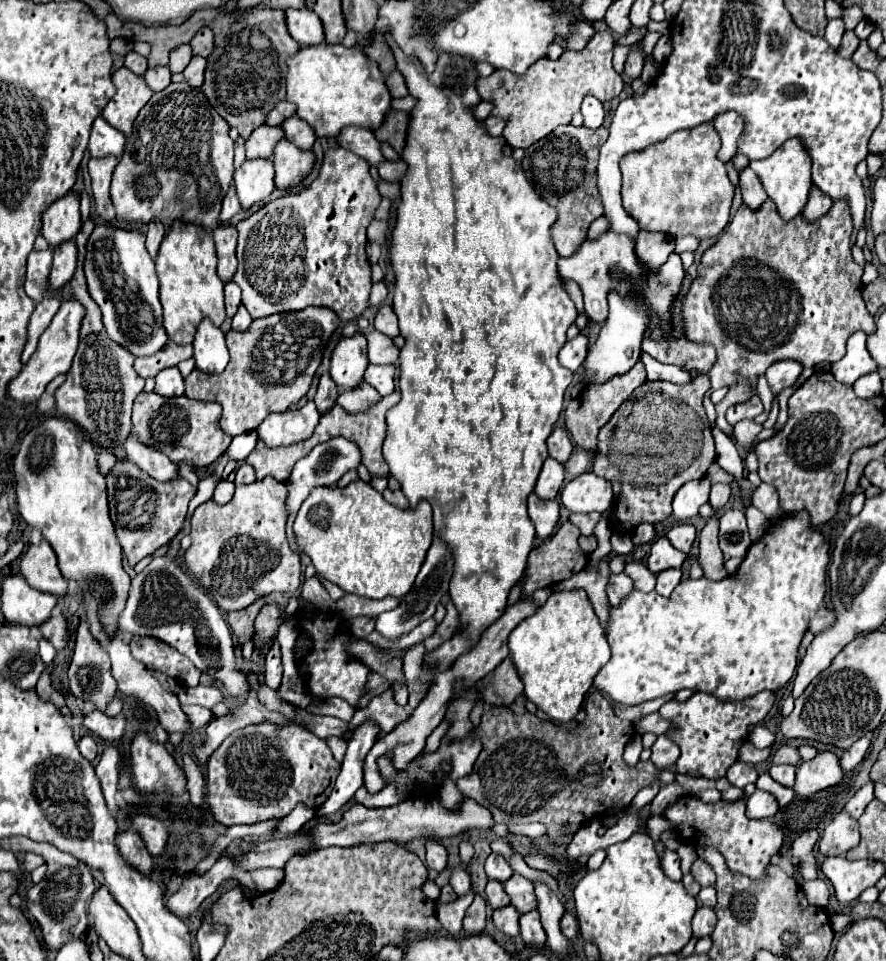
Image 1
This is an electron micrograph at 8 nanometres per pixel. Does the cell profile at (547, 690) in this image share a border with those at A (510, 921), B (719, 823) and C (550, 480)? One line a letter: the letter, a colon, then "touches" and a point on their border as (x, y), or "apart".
A: apart
B: apart
C: apart

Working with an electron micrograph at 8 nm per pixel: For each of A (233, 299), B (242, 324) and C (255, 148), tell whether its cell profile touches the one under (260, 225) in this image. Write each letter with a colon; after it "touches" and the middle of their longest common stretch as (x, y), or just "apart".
A: touches (240, 290)
B: touches (248, 311)
C: apart

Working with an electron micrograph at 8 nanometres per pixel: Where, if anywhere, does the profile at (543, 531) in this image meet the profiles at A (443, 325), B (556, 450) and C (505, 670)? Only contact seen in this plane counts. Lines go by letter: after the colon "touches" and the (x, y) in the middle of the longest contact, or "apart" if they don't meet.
A: touches (529, 516)
B: apart
C: apart

